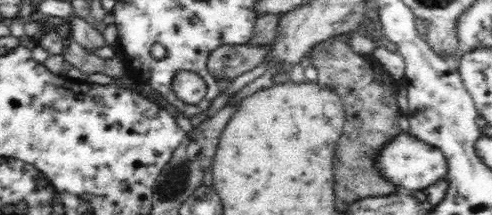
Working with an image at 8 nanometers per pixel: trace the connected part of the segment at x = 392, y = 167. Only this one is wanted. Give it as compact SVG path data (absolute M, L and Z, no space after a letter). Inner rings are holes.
M400 131L398 138L394 138L389 145L385 146L378 163L381 164L382 173L386 174L386 178L405 192L422 191L446 177L449 170L445 154L438 147L418 140L409 131Z

